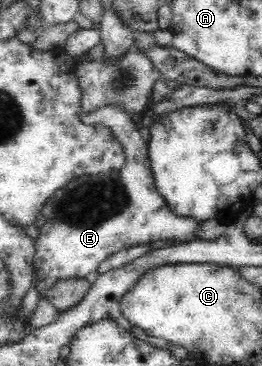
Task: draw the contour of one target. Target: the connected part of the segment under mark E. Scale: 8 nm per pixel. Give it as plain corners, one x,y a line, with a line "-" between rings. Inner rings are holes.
109,102
100,109
82,114
81,121
84,125
102,126
108,129
112,133
112,138
116,140
117,145
120,145
122,152
124,152
125,162
120,169
98,175
98,177
79,176
68,181
64,187
54,191
43,207
37,211
35,225
38,229
38,237
36,237
35,242
33,269
35,270
34,275
36,275
34,289
36,289
40,299
47,297
47,291
59,281
68,279
92,280
97,277
100,264
122,249
128,249
134,245
144,245
144,243
150,244
152,241
169,240
183,243
196,240
193,235
199,224
187,217
174,215
156,192
148,147
138,132
134,115
125,110
122,104

